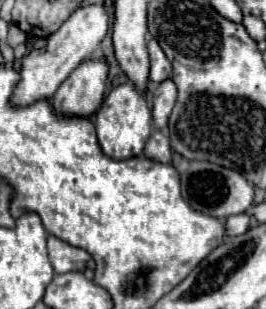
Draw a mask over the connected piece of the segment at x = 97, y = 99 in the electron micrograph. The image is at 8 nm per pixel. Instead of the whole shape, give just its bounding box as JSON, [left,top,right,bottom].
[52,60,108,116]

